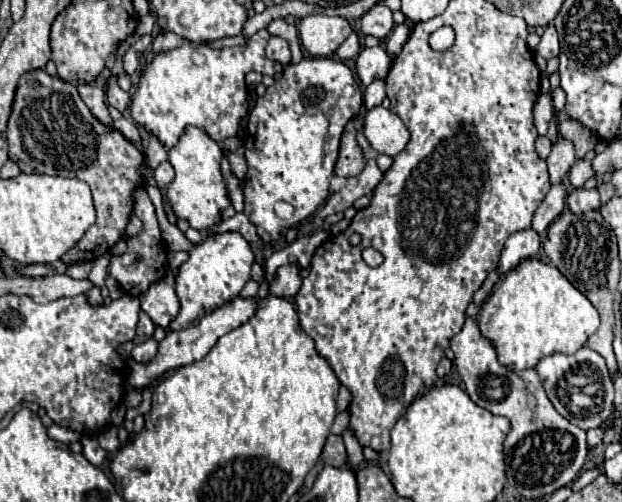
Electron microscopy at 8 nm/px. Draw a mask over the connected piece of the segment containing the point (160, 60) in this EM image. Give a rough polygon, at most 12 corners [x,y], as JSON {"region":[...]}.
{"region":[[267,29],[241,47],[157,53],[131,117],[165,151],[189,123],[217,143],[249,111],[245,75],[275,75]]}

